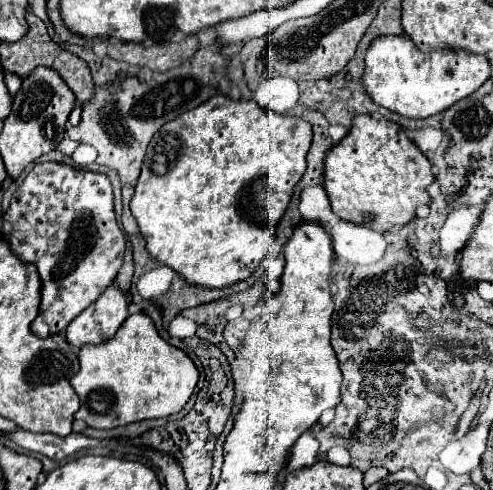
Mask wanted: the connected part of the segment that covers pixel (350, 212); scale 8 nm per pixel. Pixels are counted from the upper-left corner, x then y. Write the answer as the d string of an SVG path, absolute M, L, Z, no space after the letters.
M356 115L348 135L324 159L324 189L332 211L354 225L386 233L392 225L406 225L416 217L418 205L428 205L428 185L434 181L432 165L402 127L386 119Z

